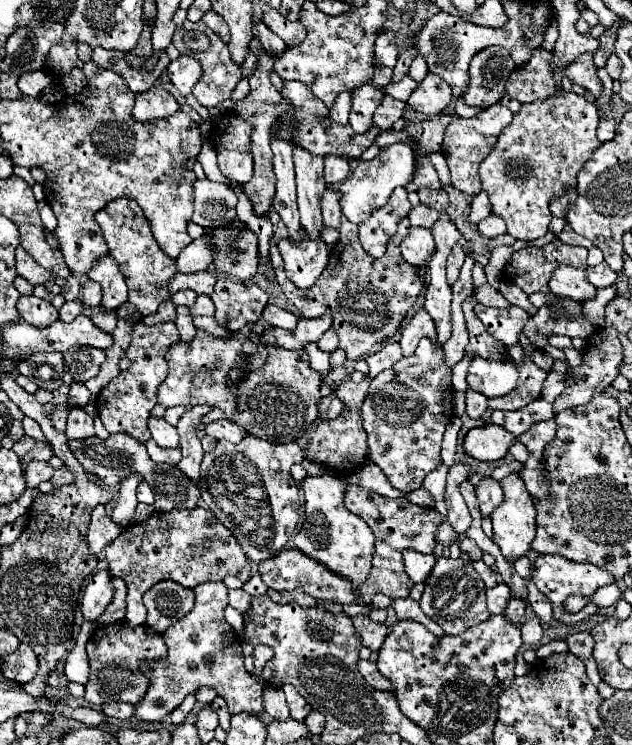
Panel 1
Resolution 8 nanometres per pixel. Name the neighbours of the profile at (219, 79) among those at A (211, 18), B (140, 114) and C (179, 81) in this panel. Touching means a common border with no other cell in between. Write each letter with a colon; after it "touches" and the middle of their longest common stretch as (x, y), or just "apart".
A: touches (213, 32)
B: apart
C: touches (201, 71)

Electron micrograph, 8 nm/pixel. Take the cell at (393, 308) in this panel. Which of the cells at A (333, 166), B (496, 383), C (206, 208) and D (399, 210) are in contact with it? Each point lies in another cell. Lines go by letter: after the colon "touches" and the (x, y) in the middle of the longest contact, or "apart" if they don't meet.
A: apart
B: apart
C: touches (236, 203)
D: touches (387, 244)

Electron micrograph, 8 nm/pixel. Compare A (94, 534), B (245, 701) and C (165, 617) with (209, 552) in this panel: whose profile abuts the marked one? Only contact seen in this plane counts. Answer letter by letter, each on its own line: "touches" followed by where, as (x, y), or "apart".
A: touches (113, 540)
B: touches (207, 581)
C: touches (155, 584)

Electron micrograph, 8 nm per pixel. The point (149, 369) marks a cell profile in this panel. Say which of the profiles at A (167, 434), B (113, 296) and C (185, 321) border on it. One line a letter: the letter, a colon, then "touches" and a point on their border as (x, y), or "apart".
A: touches (148, 428)
B: apart
C: touches (177, 330)

